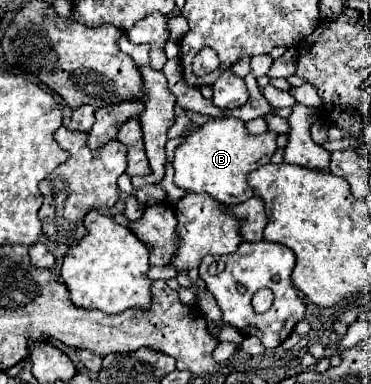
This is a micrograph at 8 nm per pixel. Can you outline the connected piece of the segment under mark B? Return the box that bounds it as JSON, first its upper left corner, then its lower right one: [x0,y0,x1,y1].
[174,128,276,206]

